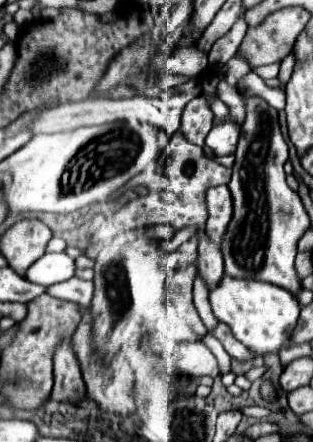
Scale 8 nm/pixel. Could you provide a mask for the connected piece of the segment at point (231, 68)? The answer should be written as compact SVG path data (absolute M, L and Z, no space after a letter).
M239 55L225 63L225 75L241 75L241 77L245 77L247 73L251 73L251 65L249 65L249 61L245 61Z

